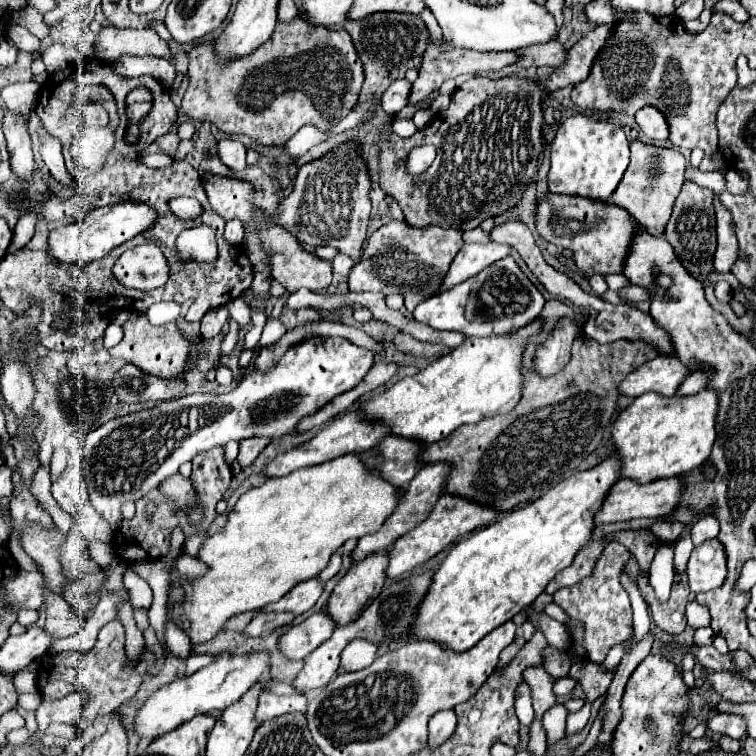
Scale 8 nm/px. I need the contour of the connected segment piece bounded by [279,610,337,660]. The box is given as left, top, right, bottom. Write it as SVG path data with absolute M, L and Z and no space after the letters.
M321 610L311 616L307 616L303 622L291 626L281 638L279 648L281 652L291 660L301 660L307 654L311 654L319 644L323 644L327 638L331 638L335 630L333 618Z

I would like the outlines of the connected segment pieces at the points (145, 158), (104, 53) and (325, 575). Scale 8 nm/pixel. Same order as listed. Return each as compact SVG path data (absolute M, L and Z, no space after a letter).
M157 152L157 154L143 154L143 156L139 156L139 160L141 160L141 164L145 164L145 166L149 166L149 168L163 168L163 166L175 162L173 158L165 156L163 152Z
M103 26L95 34L95 56L101 60L119 60L123 56L171 56L169 46L153 30L119 30L115 26Z
M335 553L331 557L329 562L329 566L319 574L319 578L323 580L323 582L327 582L329 578L333 578L341 569L342 566L342 557L340 554Z

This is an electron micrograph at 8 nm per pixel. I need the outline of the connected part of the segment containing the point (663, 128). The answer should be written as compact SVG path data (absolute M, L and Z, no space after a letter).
M643 106L635 114L635 120L647 138L651 138L651 140L667 140L669 138L669 124L659 108Z

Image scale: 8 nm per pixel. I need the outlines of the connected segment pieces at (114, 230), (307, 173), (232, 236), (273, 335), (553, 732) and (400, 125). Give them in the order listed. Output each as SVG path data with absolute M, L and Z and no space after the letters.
M117 202L101 208L93 208L85 220L73 222L67 226L59 226L49 234L49 256L59 262L75 262L75 264L87 264L93 260L101 260L107 252L111 252L115 246L125 244L127 240L147 232L157 222L157 210L143 202Z
M349 140L299 168L295 188L281 202L279 216L273 216L273 222L289 230L303 246L333 246L351 258L359 258L371 210L369 190L367 160L361 154L361 146Z
M229 220L225 226L225 240L231 246L241 246L243 242L243 226L237 220Z
M269 320L263 328L263 334L261 334L261 340L259 340L259 348L263 346L273 346L273 342L277 342L283 334L285 334L285 326L279 322L279 320Z
M555 704L553 708L549 708L543 714L543 728L547 732L547 744L555 744L555 742L559 742L559 738L563 738L567 716L569 716L569 712L561 704Z
M397 120L397 122L393 122L393 132L401 138L409 138L417 132L417 128L415 128L413 120Z

